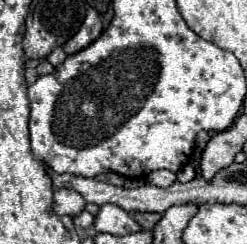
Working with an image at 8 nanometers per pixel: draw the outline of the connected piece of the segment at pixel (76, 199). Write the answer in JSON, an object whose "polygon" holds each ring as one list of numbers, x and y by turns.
{"polygon":[[70,188,54,190,54,212,58,216,62,214,78,216,84,210,84,206,86,206,86,200,76,190,70,190]]}

